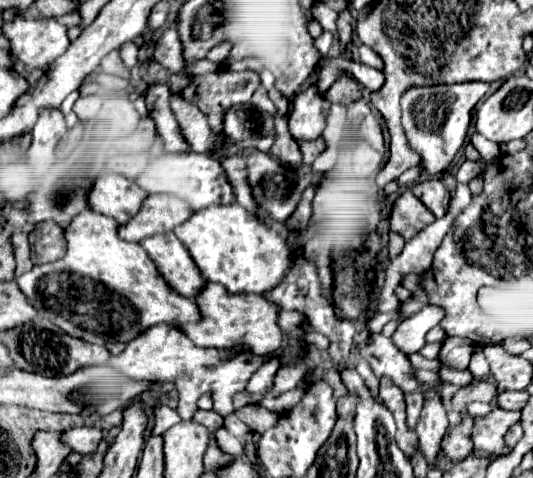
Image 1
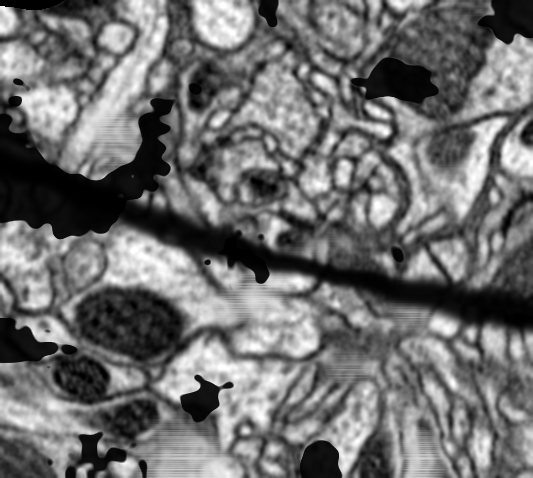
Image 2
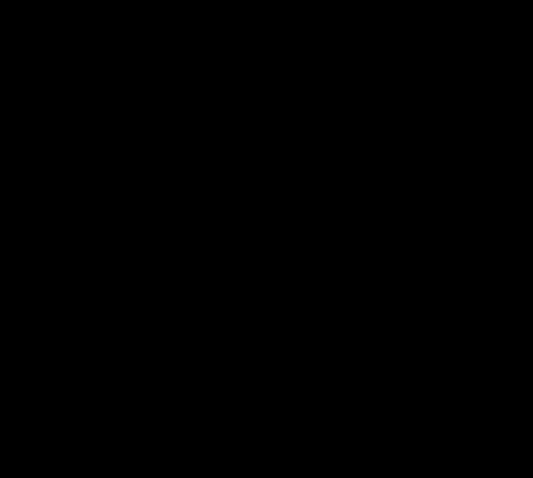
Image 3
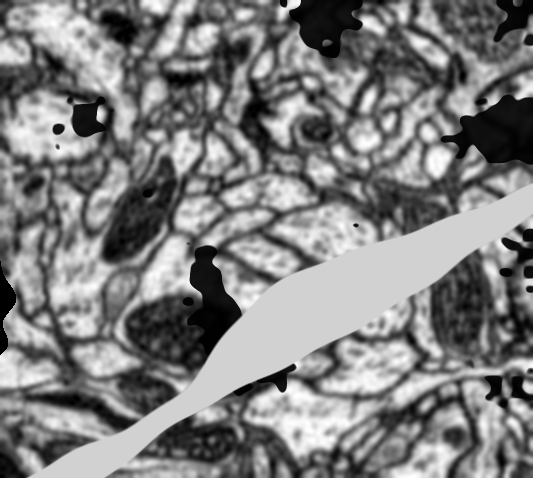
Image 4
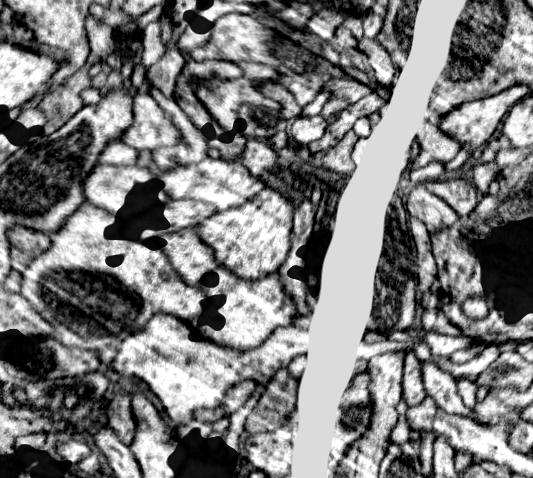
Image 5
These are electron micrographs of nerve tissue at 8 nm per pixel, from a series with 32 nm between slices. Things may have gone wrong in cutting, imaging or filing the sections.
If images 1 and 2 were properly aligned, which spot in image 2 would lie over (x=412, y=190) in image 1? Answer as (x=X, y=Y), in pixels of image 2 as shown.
(x=428, y=247)

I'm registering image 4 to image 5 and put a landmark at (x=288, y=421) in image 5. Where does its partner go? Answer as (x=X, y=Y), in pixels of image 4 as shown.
(x=416, y=452)

